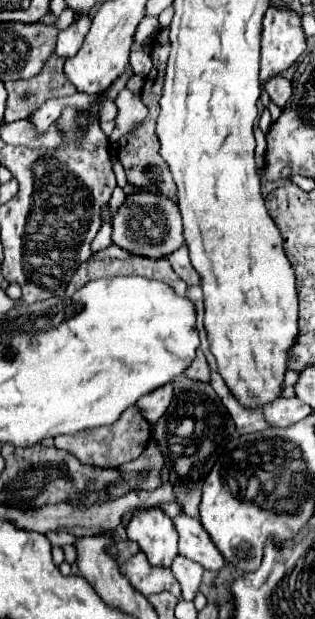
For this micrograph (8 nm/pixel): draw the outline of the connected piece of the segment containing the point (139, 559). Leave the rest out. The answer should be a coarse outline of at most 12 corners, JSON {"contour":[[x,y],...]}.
{"contour":[[143,552],[123,566],[143,596],[169,590],[179,596],[171,570],[153,568]]}

